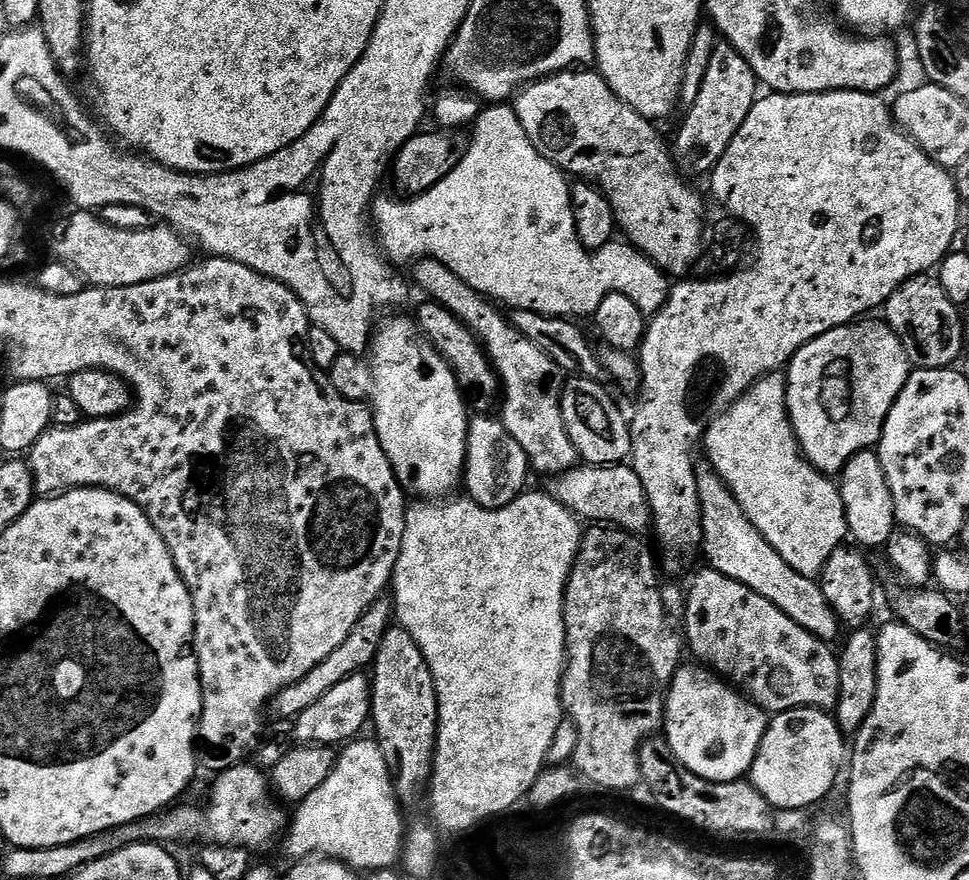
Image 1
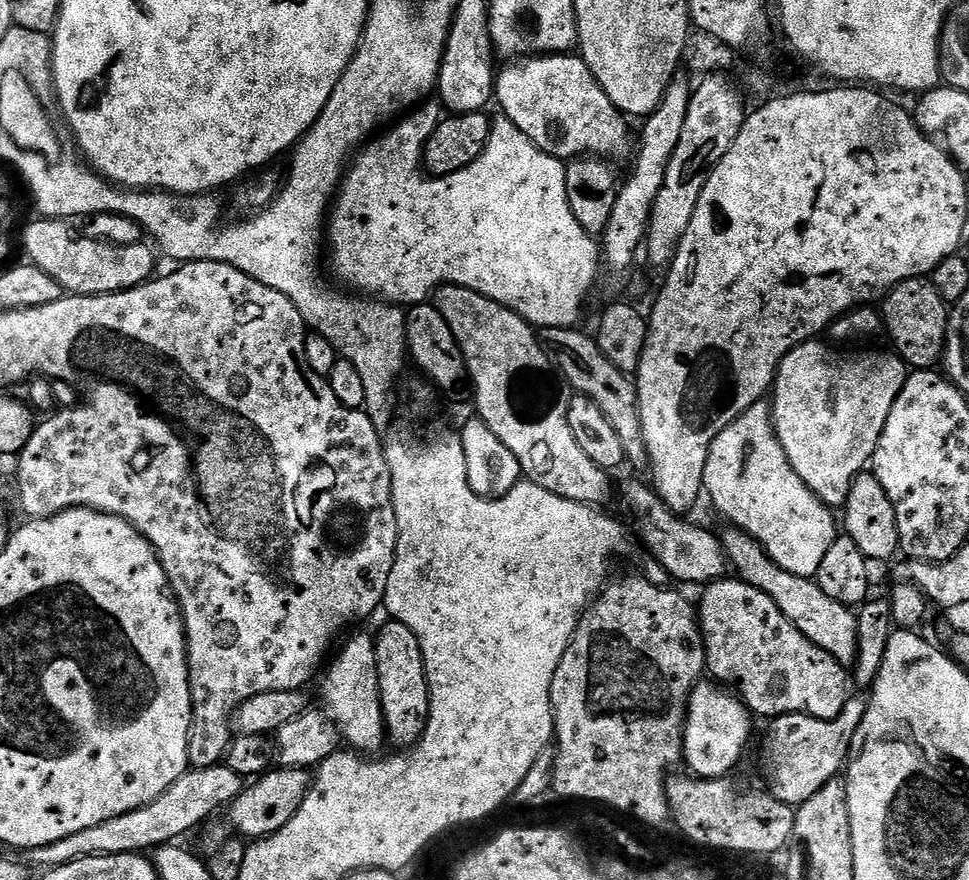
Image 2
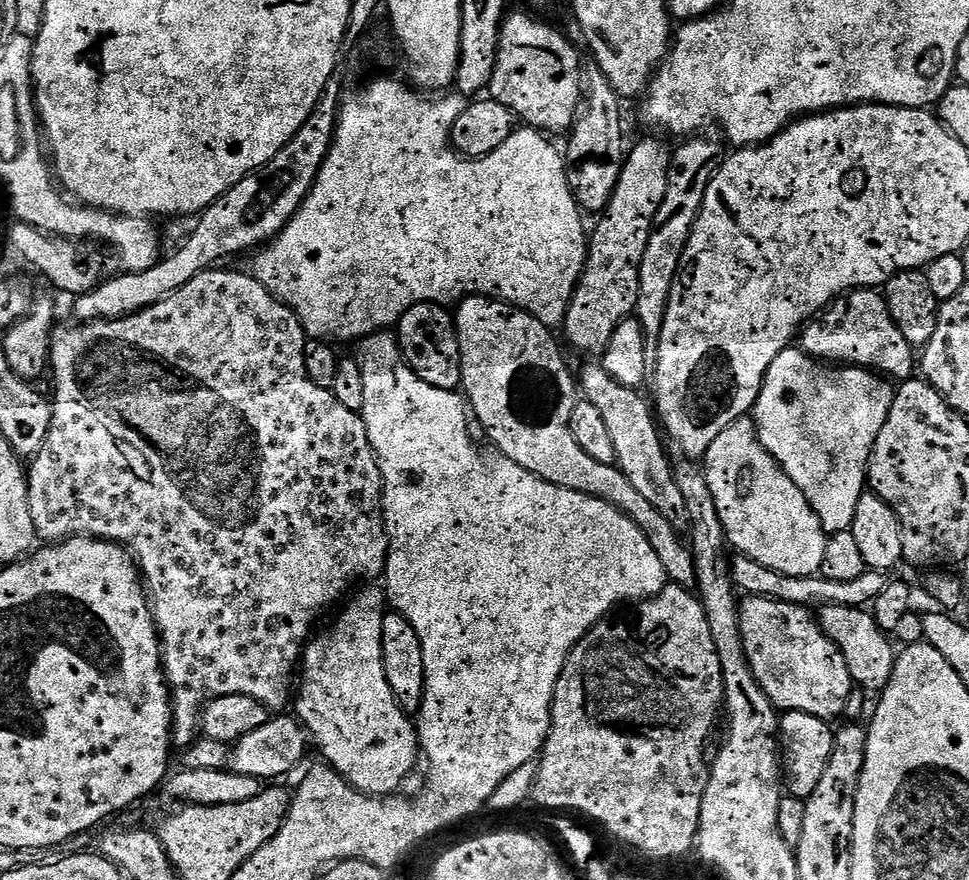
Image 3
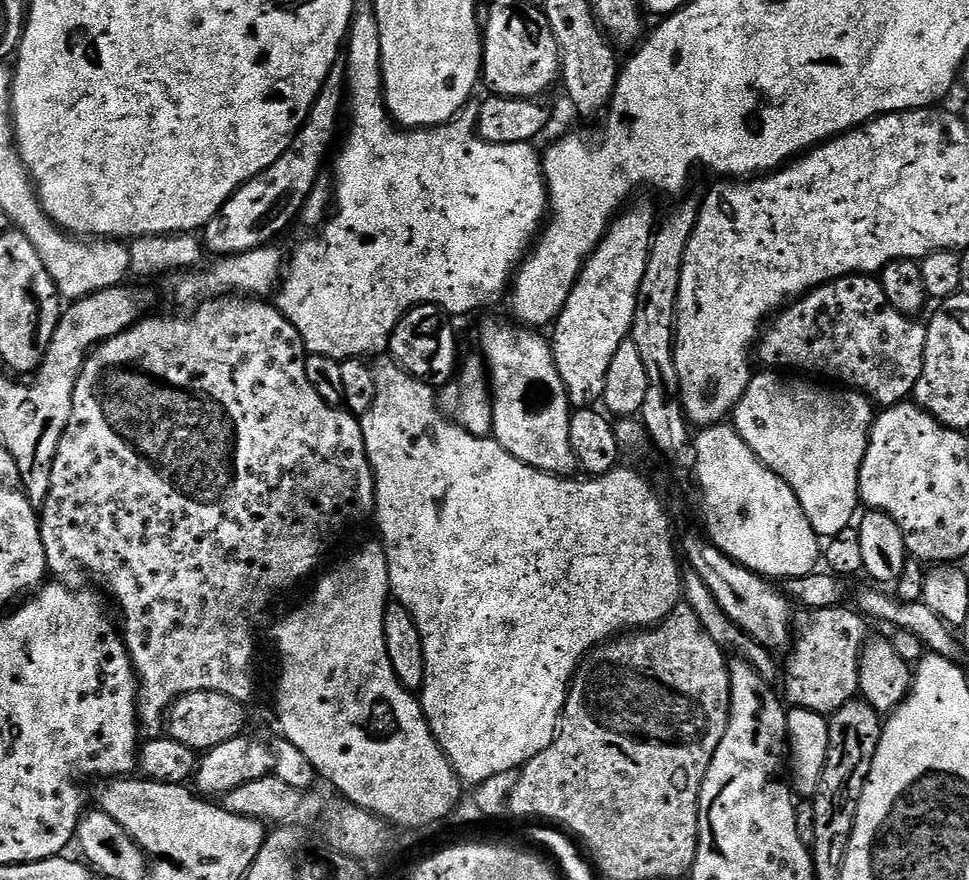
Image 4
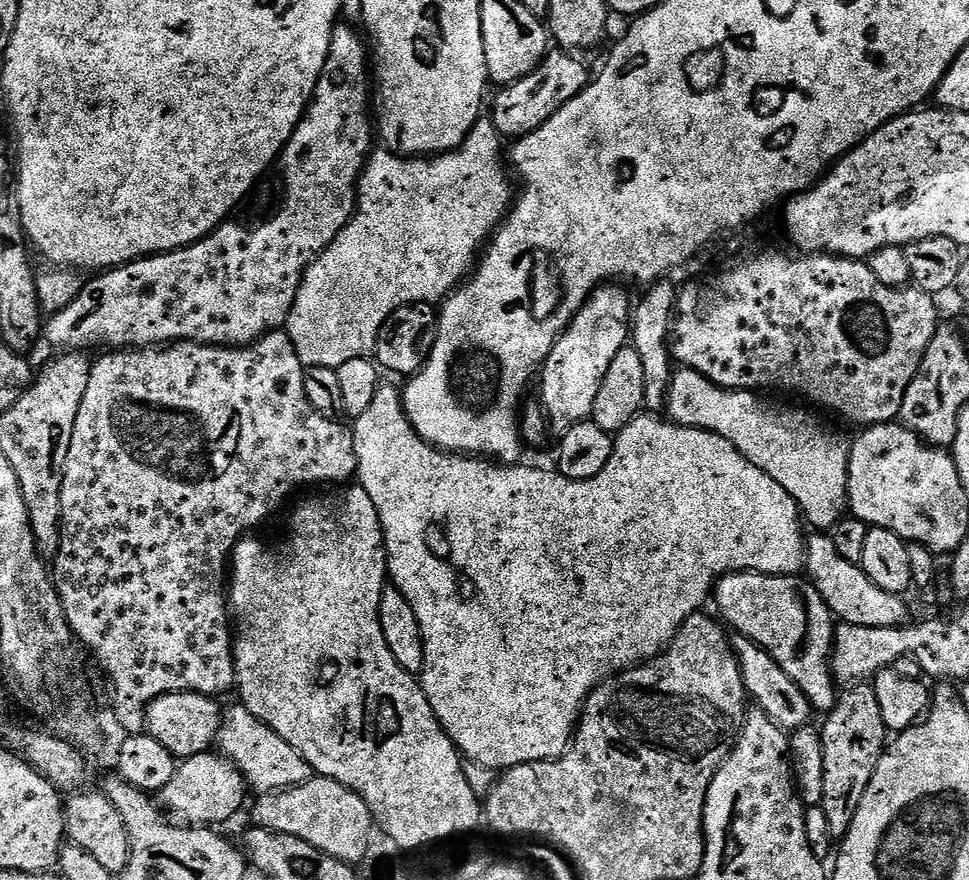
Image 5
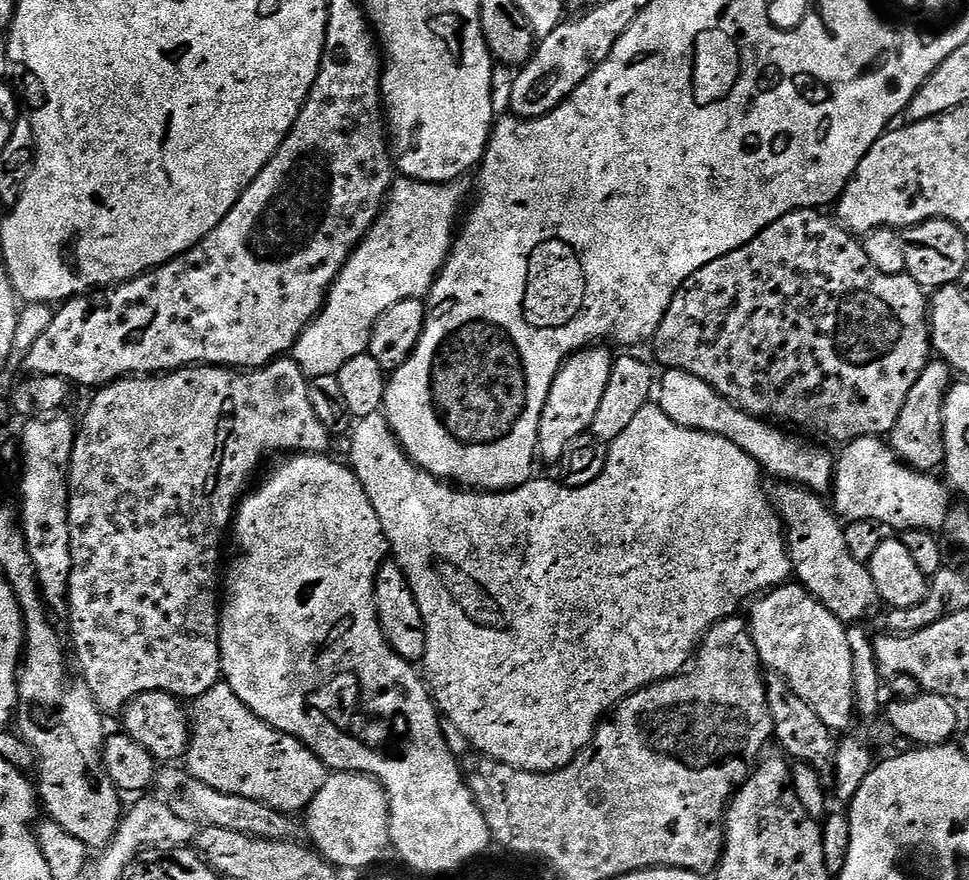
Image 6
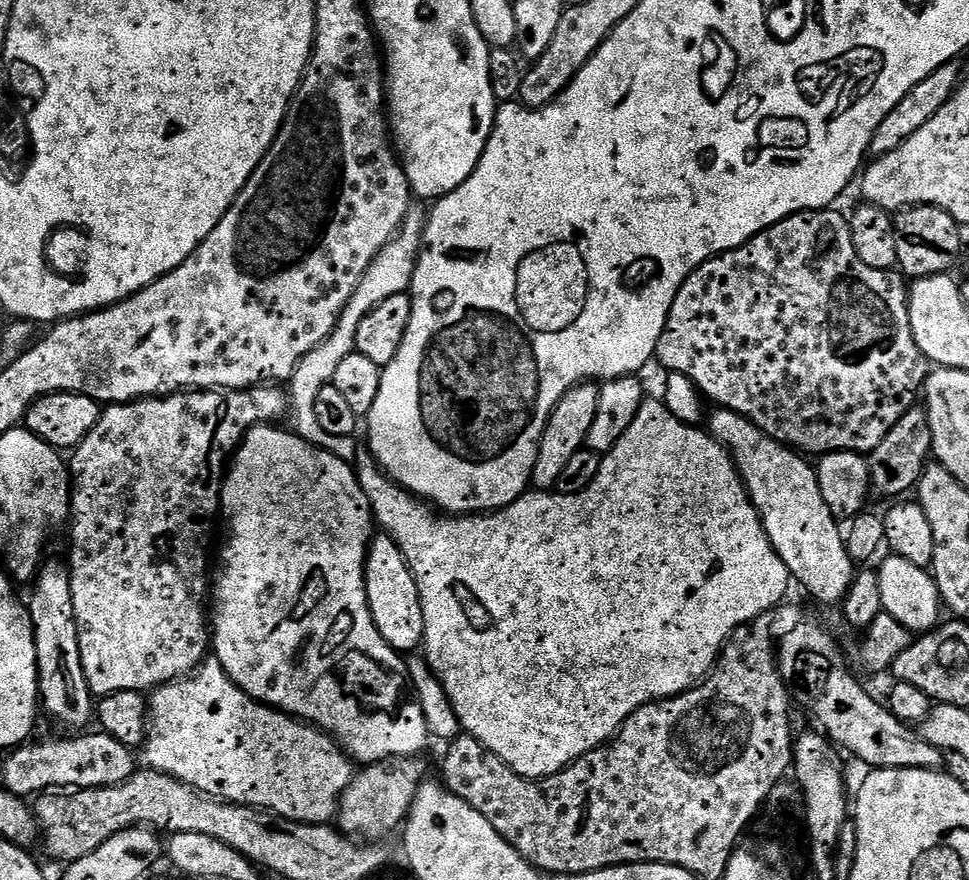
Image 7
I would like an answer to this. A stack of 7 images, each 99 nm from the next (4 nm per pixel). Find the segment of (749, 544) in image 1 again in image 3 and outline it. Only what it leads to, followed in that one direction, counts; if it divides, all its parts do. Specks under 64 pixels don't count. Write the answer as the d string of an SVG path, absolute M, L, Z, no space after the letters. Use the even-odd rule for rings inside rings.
M826 604L819 609L818 623L820 629L838 646L842 658L846 658L846 670L850 670L853 685L864 690L880 690L890 682L898 652L889 633L881 631L871 611Z

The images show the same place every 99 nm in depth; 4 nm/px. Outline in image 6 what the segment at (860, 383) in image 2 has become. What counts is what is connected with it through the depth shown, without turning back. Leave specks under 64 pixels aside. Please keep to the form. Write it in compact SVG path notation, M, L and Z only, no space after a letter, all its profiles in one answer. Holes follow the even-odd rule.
M669 368L663 375L664 377L661 380L659 377L658 380L658 403L666 418L678 422L678 426L683 428L709 432L734 442L734 446L754 458L769 477L777 476L777 481L803 486L815 494L824 494L831 489L834 479L834 456L826 449L807 448L806 445L800 444L799 435L767 419L743 412L738 405L722 398L706 382L702 382L702 378L686 374L686 370Z

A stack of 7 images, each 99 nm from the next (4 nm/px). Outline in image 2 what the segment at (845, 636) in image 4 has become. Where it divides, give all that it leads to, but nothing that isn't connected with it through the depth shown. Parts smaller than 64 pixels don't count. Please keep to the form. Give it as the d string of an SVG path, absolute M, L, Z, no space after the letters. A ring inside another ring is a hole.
M728 579L713 580L703 589L704 597L700 604L698 600L700 633L704 636L704 662L710 676L712 672L711 679L735 690L749 713L757 717L775 718L805 712L808 716L823 720L839 718L850 698L849 673L837 660L830 658L826 650L814 646L814 642L810 642L810 638L806 638L806 634L802 634L802 630L798 630L798 626L794 626L786 614L782 614L772 597L750 586L745 580Z

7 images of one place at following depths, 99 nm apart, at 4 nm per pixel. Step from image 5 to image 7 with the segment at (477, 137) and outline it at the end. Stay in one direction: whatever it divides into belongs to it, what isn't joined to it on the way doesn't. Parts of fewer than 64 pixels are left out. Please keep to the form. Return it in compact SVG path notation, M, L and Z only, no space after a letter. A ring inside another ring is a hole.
M416 210L409 211L400 231L376 255L374 262L366 270L366 274L362 274L350 302L346 302L332 333L321 344L314 346L314 350L310 350L310 354L306 354L302 362L298 362L290 381L290 421L292 420L291 427L296 435L301 436L303 440L310 442L316 448L334 454L334 458L342 458L342 462L350 465L355 465L356 462L358 445L355 443L357 441L350 436L326 434L326 430L318 426L318 418L314 414L314 402L318 402L318 393L332 383L334 374L338 371L339 364L342 363L342 358L356 351L358 322L362 322L362 318L366 318L366 314L370 314L370 310L374 310L378 302L386 302L386 298L408 292L411 289L412 275L420 253L420 239L424 236L424 221L425 217L419 216Z

